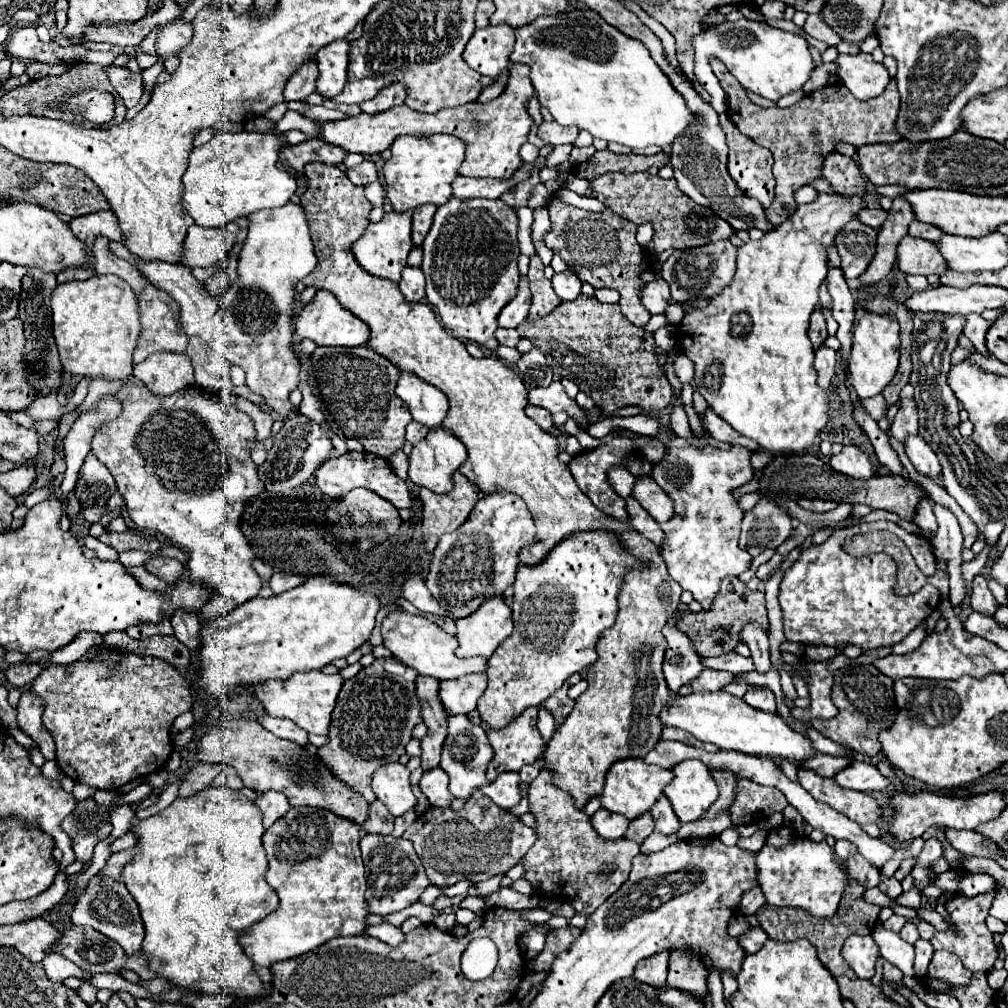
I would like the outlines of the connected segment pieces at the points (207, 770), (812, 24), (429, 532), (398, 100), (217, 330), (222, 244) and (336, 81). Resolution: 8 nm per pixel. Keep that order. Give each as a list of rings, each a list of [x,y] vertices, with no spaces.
[[[198,763],[182,781],[180,789],[178,789],[178,797],[192,797],[198,791],[206,789],[210,785],[210,781],[222,771],[222,765],[206,765],[206,763]]]
[[[816,13],[816,15],[808,15],[806,25],[804,25],[804,31],[806,31],[810,37],[814,37],[814,39],[824,41],[826,45],[838,45],[838,43],[842,41],[840,35],[836,35],[836,31],[832,31],[832,27],[828,27],[828,25],[824,23],[824,19],[820,19],[818,13]]]
[[[458,471],[454,473],[454,489],[450,493],[438,495],[422,487],[420,499],[424,501],[424,537],[440,537],[442,533],[456,531],[468,519],[480,497],[484,497],[484,493],[480,493],[480,489]]]
[[[390,83],[388,87],[384,87],[384,91],[380,91],[380,95],[376,95],[376,99],[360,103],[360,109],[366,113],[380,113],[390,107],[402,105],[404,99],[406,99],[406,91],[402,83]]]
[[[288,201],[284,207],[268,209],[268,211],[256,211],[248,215],[248,237],[244,241],[244,247],[240,251],[238,259],[238,281],[236,285],[228,287],[224,291],[226,307],[220,307],[212,319],[214,335],[212,335],[212,349],[220,353],[230,363],[240,365],[246,371],[246,385],[260,393],[266,403],[278,411],[282,417],[294,411],[288,395],[298,385],[300,375],[300,359],[290,349],[292,345],[292,317],[296,309],[296,299],[292,293],[292,287],[302,281],[306,275],[310,275],[316,269],[316,253],[314,245],[308,235],[308,221],[304,215],[304,207]]]
[[[194,223],[188,229],[186,241],[184,241],[180,265],[188,269],[214,265],[228,255],[234,241],[236,241],[236,235],[228,233],[226,229],[204,229]]]
[[[348,39],[332,41],[330,45],[318,51],[316,63],[320,69],[316,93],[328,99],[338,95],[346,83],[346,71],[350,63],[350,41]]]

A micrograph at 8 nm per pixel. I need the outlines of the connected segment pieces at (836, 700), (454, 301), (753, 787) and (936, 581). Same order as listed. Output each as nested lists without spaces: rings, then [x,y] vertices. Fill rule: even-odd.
[[[852,663],[836,671],[832,687],[832,703],[838,707],[838,715],[832,719],[812,719],[812,727],[846,749],[870,757],[878,755],[880,753],[878,733],[880,729],[890,727],[896,717],[892,679],[880,673],[874,665]]]
[[[456,199],[440,205],[434,225],[424,237],[422,271],[426,275],[426,299],[438,311],[452,333],[464,335],[486,349],[496,349],[496,317],[518,289],[518,215],[502,199]]]
[[[740,777],[740,783],[736,783],[736,799],[728,809],[728,815],[734,827],[756,825],[772,813],[782,811],[786,805],[788,801],[782,791],[776,791],[774,787],[760,787],[758,783]]]
[[[936,571],[928,581],[940,591],[942,599],[948,599],[948,573],[944,573],[944,571]]]

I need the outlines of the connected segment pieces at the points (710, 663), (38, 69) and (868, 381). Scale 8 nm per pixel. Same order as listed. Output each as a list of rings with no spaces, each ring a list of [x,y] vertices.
[[[726,653],[726,655],[720,655],[720,657],[710,657],[710,659],[704,661],[704,665],[710,667],[710,669],[724,669],[724,671],[730,671],[734,675],[744,673],[744,671],[754,671],[752,659],[742,657],[738,653]]]
[[[34,62],[27,67],[26,73],[30,79],[39,79],[40,77],[45,77],[46,75],[61,75],[64,71],[70,69],[71,64],[56,64],[49,65],[41,62]]]
[[[866,313],[862,319],[854,323],[854,341],[852,341],[852,355],[848,359],[848,373],[852,389],[860,399],[868,399],[882,393],[882,389],[892,381],[900,359],[898,331],[900,331],[898,321],[892,315]]]

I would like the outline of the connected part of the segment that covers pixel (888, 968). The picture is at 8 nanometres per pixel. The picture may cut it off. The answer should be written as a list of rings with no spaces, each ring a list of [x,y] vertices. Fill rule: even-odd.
[[[884,959],[884,979],[894,981],[894,983],[902,983],[902,971],[898,967],[894,967],[892,963],[888,963],[886,959]]]

